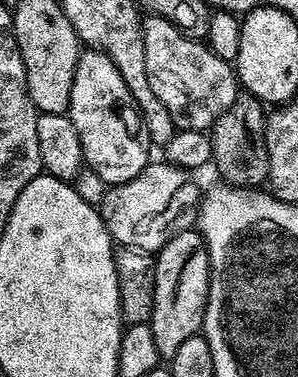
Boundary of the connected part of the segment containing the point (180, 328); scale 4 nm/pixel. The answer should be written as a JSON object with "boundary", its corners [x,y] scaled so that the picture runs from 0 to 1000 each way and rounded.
{"boundary":[[[648,605],[614,610],[607,621],[581,621],[567,642],[520,676],[520,687],[523,729],[503,862],[540,952],[570,955],[621,902],[638,902],[638,891],[681,878],[705,743],[698,660],[668,607]]]}

